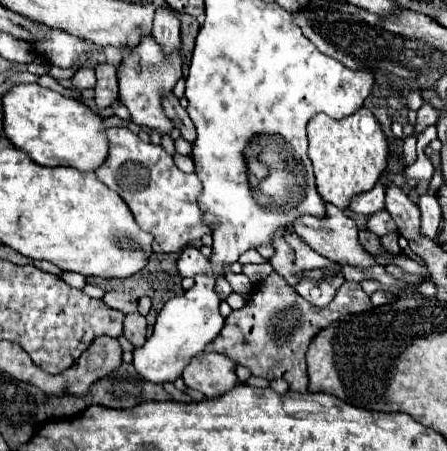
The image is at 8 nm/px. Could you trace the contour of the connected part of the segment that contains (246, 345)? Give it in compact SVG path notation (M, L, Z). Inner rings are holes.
M277 272L269 274L265 280L257 282L251 294L251 300L247 302L247 306L243 306L241 310L235 310L227 316L223 330L219 332L219 336L207 344L205 352L221 352L227 354L235 364L247 366L251 370L253 376L261 376L267 380L275 380L275 378L283 378L289 382L291 390L295 392L307 392L307 364L305 364L305 352L313 340L313 336L321 330L327 328L331 322L351 314L351 312L363 312L363 310L371 310L371 298L369 294L363 292L361 284L357 282L345 282L339 288L339 294L333 298L333 302L325 308L317 308L313 304L309 304L305 298L301 298L287 282L283 276L279 276Z

